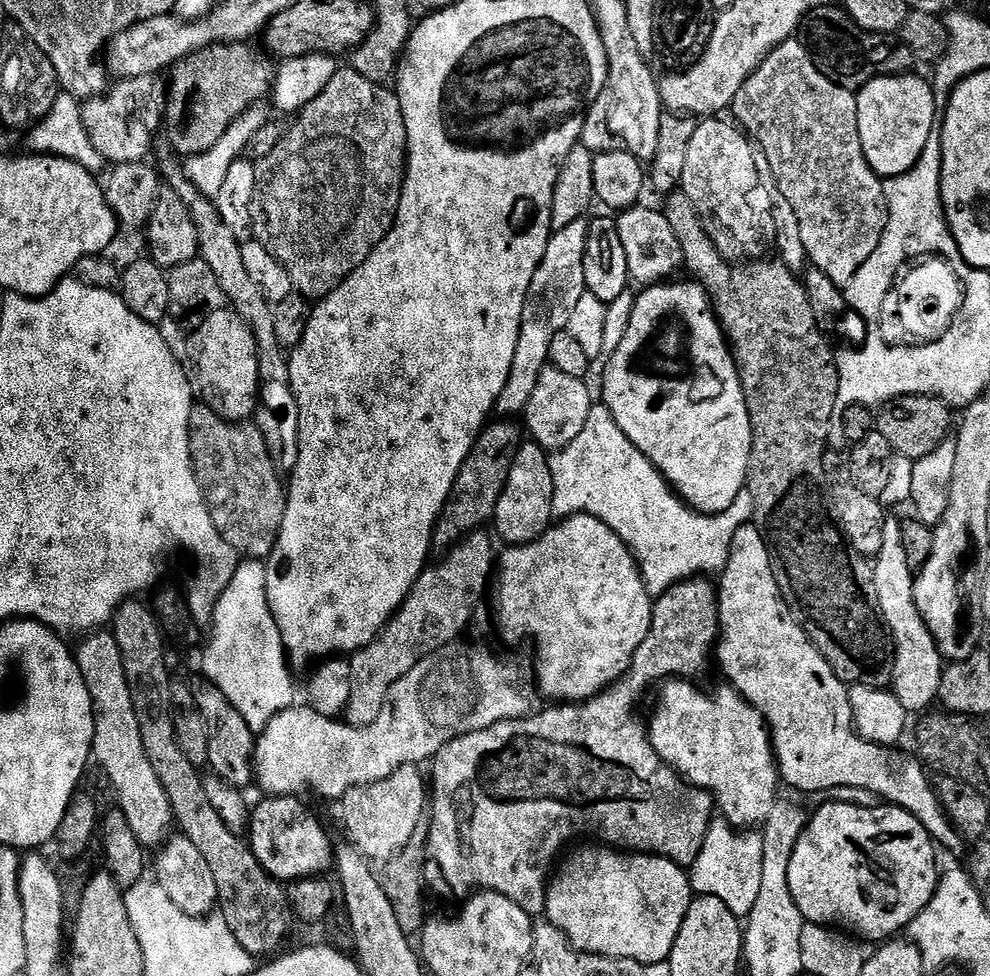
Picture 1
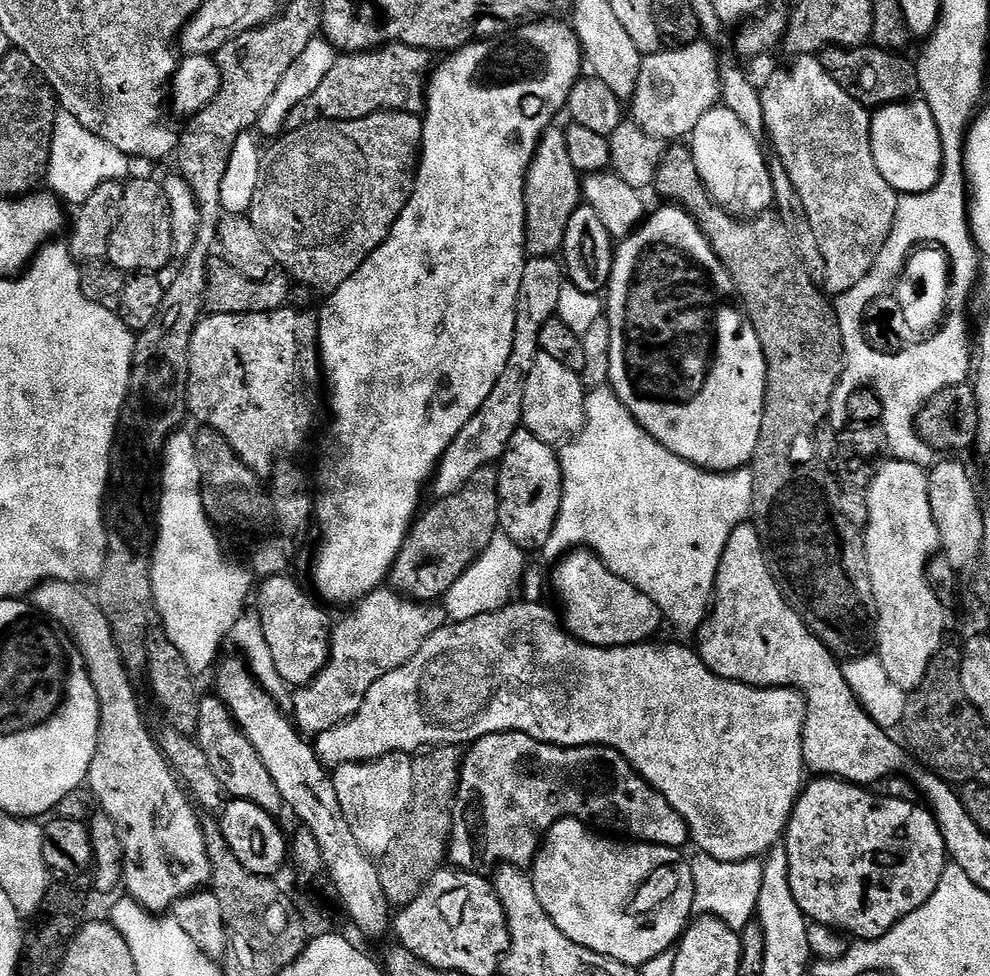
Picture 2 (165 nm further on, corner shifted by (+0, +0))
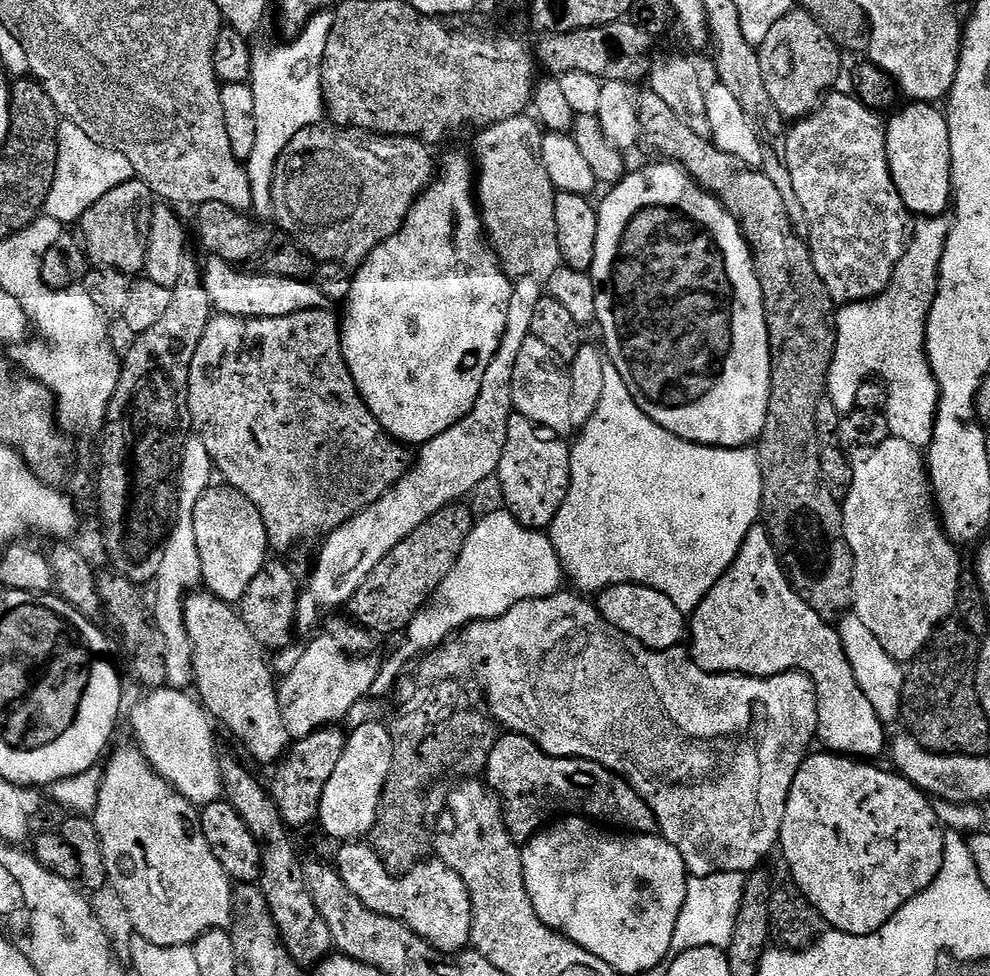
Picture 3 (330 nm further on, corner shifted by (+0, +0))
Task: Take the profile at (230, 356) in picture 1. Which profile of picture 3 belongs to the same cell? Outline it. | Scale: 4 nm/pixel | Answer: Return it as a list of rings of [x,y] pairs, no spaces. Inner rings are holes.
[[[324,309],[303,310],[302,313],[288,314],[280,318],[244,319],[236,316],[213,315],[202,334],[202,342],[198,342],[198,350],[194,350],[194,362],[190,362],[190,382],[188,383],[188,418],[193,433],[206,446],[206,454],[210,454],[213,469],[224,475],[223,483],[227,487],[246,494],[250,502],[262,514],[262,522],[266,526],[268,546],[273,553],[288,552],[307,540],[319,541],[329,536],[338,526],[352,520],[370,507],[377,504],[400,481],[409,470],[409,449],[391,434],[374,418],[374,414],[366,406],[360,396],[358,386],[348,369],[344,357],[344,347],[340,341],[341,321],[335,311]]]

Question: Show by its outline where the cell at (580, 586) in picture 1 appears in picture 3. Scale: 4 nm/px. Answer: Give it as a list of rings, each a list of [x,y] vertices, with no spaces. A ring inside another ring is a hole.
[[[619,584],[599,593],[598,607],[600,616],[610,622],[622,634],[634,638],[644,648],[653,648],[655,652],[664,652],[675,648],[686,636],[686,613],[678,610],[666,594],[641,584]]]

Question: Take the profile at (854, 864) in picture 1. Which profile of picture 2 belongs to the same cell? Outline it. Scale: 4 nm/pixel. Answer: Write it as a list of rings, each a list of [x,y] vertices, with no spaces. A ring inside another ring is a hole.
[[[816,778],[813,781],[813,784],[811,781],[801,791],[800,797],[796,800],[792,817],[789,818],[787,829],[782,837],[782,843],[789,854],[790,890],[793,891],[793,896],[798,906],[811,923],[824,924],[828,928],[835,928],[837,932],[847,934],[849,937],[856,936],[852,938],[857,941],[882,938],[902,918],[914,914],[914,910],[918,910],[918,906],[926,903],[934,894],[934,890],[938,890],[938,882],[942,878],[946,865],[949,863],[948,851],[944,845],[940,828],[936,825],[936,819],[932,817],[931,811],[919,803],[916,805],[916,802],[912,800],[876,796],[867,787],[850,784],[847,780]]]

